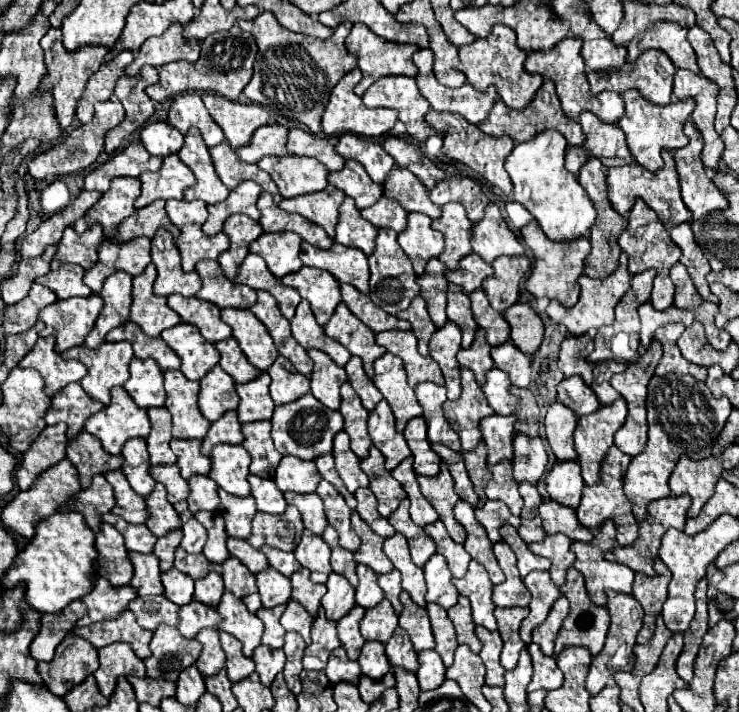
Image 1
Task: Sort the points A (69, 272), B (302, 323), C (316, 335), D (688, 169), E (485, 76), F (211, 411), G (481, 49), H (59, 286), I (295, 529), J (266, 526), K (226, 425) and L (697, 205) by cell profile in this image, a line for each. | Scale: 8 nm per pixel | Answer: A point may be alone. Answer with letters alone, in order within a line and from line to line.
A H
B C
D L
E G
F
I J
K

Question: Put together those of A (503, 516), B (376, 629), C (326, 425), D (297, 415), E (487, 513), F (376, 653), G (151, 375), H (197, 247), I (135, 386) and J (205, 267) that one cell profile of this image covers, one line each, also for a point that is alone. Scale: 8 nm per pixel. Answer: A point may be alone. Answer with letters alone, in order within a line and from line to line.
A E
B
C D
F
G I
H
J

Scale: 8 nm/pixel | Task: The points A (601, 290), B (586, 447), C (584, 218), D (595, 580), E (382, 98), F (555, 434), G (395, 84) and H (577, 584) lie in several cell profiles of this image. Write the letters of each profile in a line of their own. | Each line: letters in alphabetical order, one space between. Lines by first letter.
A
B
C
D
E G
F
H

